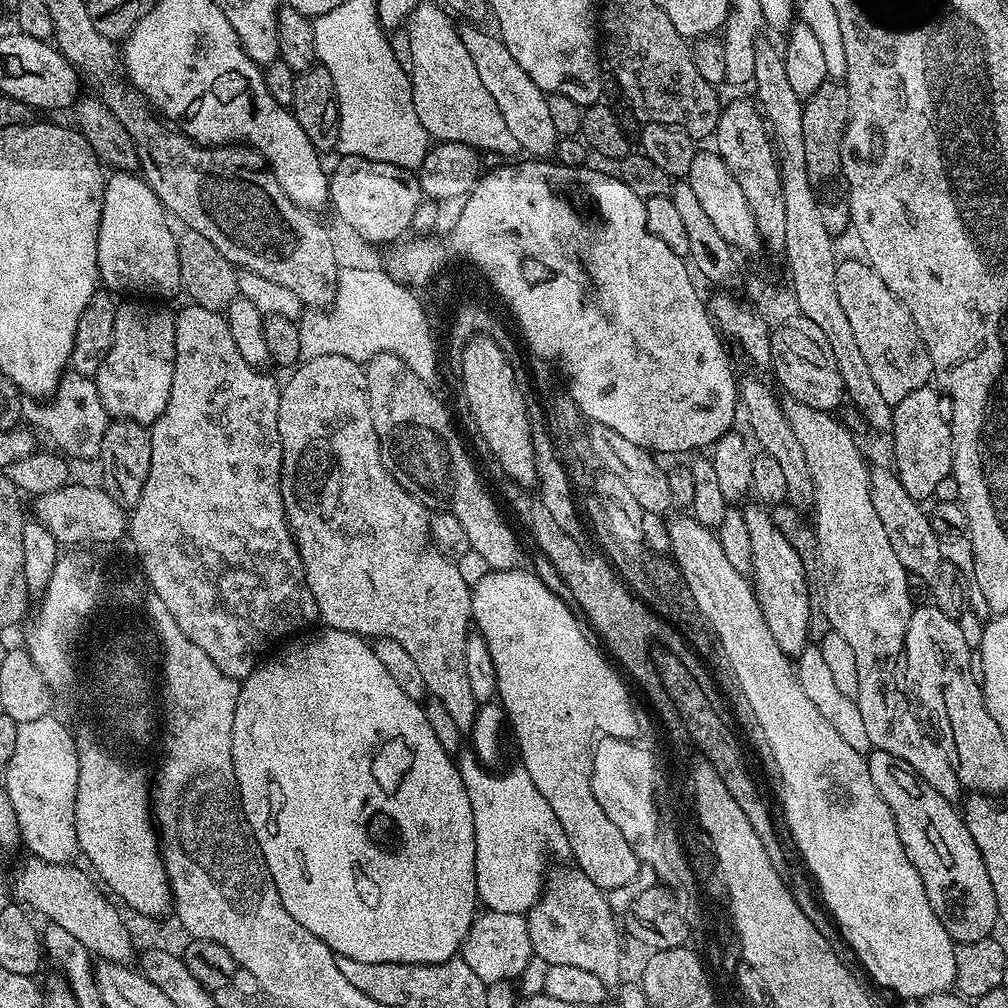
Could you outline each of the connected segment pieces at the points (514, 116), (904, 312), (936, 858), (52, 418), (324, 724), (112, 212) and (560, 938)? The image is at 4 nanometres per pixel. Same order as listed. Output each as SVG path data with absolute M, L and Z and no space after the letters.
M464 26L459 29L459 34L466 46L466 54L470 54L470 59L474 61L474 70L478 70L478 78L482 78L482 86L486 86L494 102L498 102L498 110L506 126L510 126L510 134L518 138L520 149L532 158L551 157L556 151L558 137L550 119L548 96L532 81L530 74L518 66L514 54L506 50L499 35L495 31L483 32L480 28L483 27Z
M841 259L837 263L838 302L842 302L846 318L850 318L854 338L862 350L862 358L866 358L866 366L870 366L870 374L878 385L878 391L888 404L894 406L902 402L906 394L914 394L918 386L916 363L925 359L924 340L907 308L886 286L886 282L878 278L871 264L860 260Z
M873 750L866 759L878 794L882 794L886 806L890 806L890 814L894 814L906 858L918 870L922 886L926 886L926 898L930 898L934 914L946 926L946 934L956 944L989 939L992 927L998 924L994 886L990 886L986 862L982 862L982 854L974 838L970 838L957 805L942 798L934 786L926 783L909 764L894 758L894 754Z
M73 368L67 369L60 376L59 385L50 399L43 402L34 398L23 399L21 415L29 425L42 428L54 440L57 445L54 446L73 461L93 461L99 457L103 435L110 423L108 411L98 396L95 381Z
M320 626L312 631L289 639L283 645L285 648L281 652L276 652L273 656L265 655L252 669L252 673L245 676L240 684L238 706L234 706L234 730L232 731L232 761L236 775L236 791L240 793L240 811L244 813L244 819L248 821L250 830L258 842L262 858L270 870L270 878L278 890L278 898L282 898L282 906L286 906L286 914L290 914L290 918L294 918L294 922L298 922L298 926L306 926L306 930L310 930L310 934L314 934L314 938L326 942L326 946L331 952L335 952L337 956L355 958L358 962L437 964L453 959L463 949L464 940L468 937L468 930L478 915L478 897L476 895L476 879L474 878L474 814L470 814L470 798L466 795L466 786L460 777L457 761L446 750L442 750L438 738L434 738L434 730L430 730L430 722L426 722L423 703L408 697L398 687L398 682L394 682L394 677L386 670L386 666L382 666L382 661L378 659L375 647L365 637L358 636L354 632L327 626Z
M116 170L105 179L102 218L98 226L98 266L99 279L109 291L170 296L181 289L181 267L178 266L176 246L178 236L175 231L172 233L168 229L168 220L170 221L170 216L164 203L158 198L158 194L154 194L143 175L135 171Z
M575 866L560 868L549 880L547 877L540 899L528 909L526 919L532 950L538 958L544 959L549 965L579 966L581 970L590 970L590 974L595 974L598 982L602 982L605 989L612 990L621 983L618 956L622 936L618 931L617 917L613 915L607 904L605 893L605 889L594 886L594 882L590 882L590 878L586 878L586 874L582 874L579 868Z

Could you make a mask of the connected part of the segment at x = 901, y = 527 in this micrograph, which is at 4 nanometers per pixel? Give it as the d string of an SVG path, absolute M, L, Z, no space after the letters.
M891 467L871 469L868 478L868 493L870 502L874 502L874 511L886 529L886 538L890 538L890 546L894 554L898 554L898 562L907 570L908 575L930 582L938 574L938 566L942 562L940 554L941 537L938 536L929 520L929 513L922 510L921 501L910 498L906 494L906 486Z

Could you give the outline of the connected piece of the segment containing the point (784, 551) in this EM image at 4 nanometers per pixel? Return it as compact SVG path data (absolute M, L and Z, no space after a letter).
M764 506L743 509L746 531L750 534L752 551L752 571L750 583L756 594L756 601L774 634L774 642L782 646L789 658L800 655L803 648L809 647L807 624L810 622L810 580L804 574L802 562L787 538L776 528L769 509Z

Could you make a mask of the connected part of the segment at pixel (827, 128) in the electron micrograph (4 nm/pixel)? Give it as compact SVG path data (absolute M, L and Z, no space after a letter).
M825 80L814 94L803 101L802 110L802 139L806 148L806 171L809 175L810 189L816 196L816 202L823 225L833 238L839 238L844 231L849 231L852 215L850 214L850 202L848 201L848 183L846 174L842 170L842 138L844 131L848 129L850 118L850 94L848 85L839 80Z

